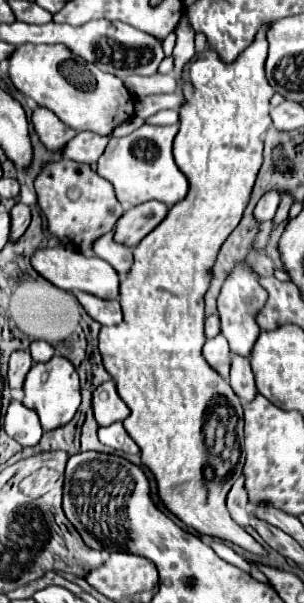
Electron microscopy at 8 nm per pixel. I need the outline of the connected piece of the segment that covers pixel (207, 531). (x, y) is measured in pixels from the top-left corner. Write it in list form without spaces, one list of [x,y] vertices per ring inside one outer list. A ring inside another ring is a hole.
[[[269,25],[259,27],[253,43],[237,55],[235,61],[225,63],[219,53],[207,47],[201,53],[195,53],[185,66],[179,79],[179,87],[185,101],[179,107],[179,133],[173,141],[173,157],[177,167],[189,181],[189,193],[185,199],[175,203],[167,219],[133,249],[135,263],[131,271],[121,281],[119,303],[123,309],[123,321],[115,327],[101,327],[99,331],[99,351],[107,373],[117,385],[119,397],[131,409],[131,415],[123,421],[123,427],[135,439],[141,449],[141,463],[153,473],[157,481],[157,495],[163,505],[181,519],[189,529],[199,535],[209,535],[227,543],[233,543],[257,557],[265,557],[267,549],[257,543],[243,527],[239,527],[227,507],[225,497],[243,471],[246,455],[243,453],[243,408],[239,397],[233,393],[229,383],[217,375],[203,359],[201,347],[205,343],[203,335],[203,295],[209,285],[209,269],[215,261],[215,255],[227,235],[241,221],[243,209],[249,203],[249,195],[263,163],[263,141],[261,133],[269,127],[269,101],[275,91],[265,77],[265,59],[267,59],[267,29]],[[217,399],[225,399],[239,418],[236,426],[237,441],[241,451],[240,459],[231,475],[223,469],[223,477],[213,479],[205,475],[205,463],[209,457],[207,447],[203,447],[203,423],[207,421],[207,411],[215,405]]]

